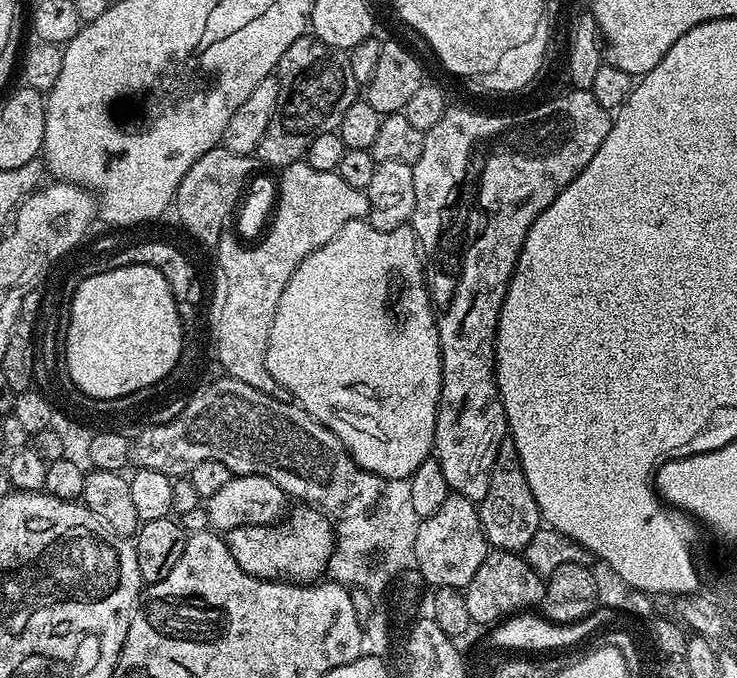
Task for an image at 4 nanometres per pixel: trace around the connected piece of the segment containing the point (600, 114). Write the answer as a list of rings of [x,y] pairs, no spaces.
[[[567,90],[561,96],[540,104],[537,108],[528,108],[525,112],[516,112],[513,116],[491,116],[488,112],[475,112],[472,108],[445,107],[442,118],[434,122],[434,126],[425,132],[422,142],[422,158],[412,165],[414,174],[414,210],[410,227],[416,234],[417,245],[426,257],[426,279],[428,292],[432,296],[432,306],[436,314],[436,329],[440,339],[440,357],[442,358],[442,386],[440,387],[440,409],[436,412],[436,443],[434,458],[440,463],[442,474],[446,474],[449,489],[457,496],[465,496],[470,501],[478,502],[486,498],[486,490],[490,486],[490,470],[494,470],[494,458],[498,458],[498,450],[509,435],[508,419],[500,401],[500,391],[496,385],[496,323],[502,310],[502,302],[508,293],[508,284],[516,275],[516,263],[520,257],[522,246],[526,242],[528,227],[558,198],[558,194],[598,154],[598,146],[610,134],[612,116],[609,109],[598,106],[598,102],[588,90]]]

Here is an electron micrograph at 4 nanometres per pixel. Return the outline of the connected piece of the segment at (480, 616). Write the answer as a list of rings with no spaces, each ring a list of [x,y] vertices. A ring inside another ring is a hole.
[[[499,550],[489,551],[482,566],[478,566],[474,578],[470,578],[468,587],[463,589],[466,610],[470,610],[473,625],[495,626],[515,613],[523,613],[540,606],[545,594],[545,581],[545,577],[528,565],[523,555]]]

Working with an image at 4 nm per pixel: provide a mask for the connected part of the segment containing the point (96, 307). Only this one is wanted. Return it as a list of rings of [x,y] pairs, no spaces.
[[[141,264],[109,267],[106,273],[86,278],[71,297],[71,307],[66,313],[66,330],[67,326],[68,337],[64,336],[62,340],[62,360],[67,374],[80,391],[94,399],[130,395],[166,378],[179,360],[184,340],[179,303],[166,278],[162,278],[154,266]]]

